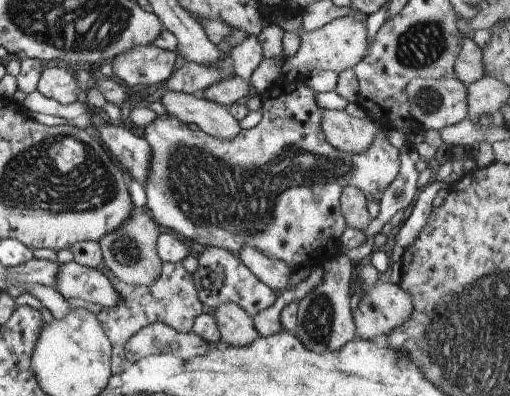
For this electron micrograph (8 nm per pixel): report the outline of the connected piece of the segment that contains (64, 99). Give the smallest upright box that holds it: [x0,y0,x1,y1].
[36,67,81,105]

